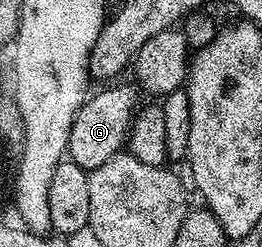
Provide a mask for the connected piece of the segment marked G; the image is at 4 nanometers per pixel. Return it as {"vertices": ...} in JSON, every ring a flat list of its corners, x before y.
{"vertices":[[113,86,110,90,99,91,98,94,97,91,90,93,71,124,68,161,91,171,99,168,99,164,107,164,107,160,126,149,129,129,133,126,133,119,139,109,138,91,130,86]]}

